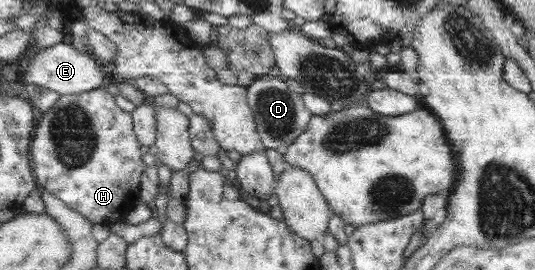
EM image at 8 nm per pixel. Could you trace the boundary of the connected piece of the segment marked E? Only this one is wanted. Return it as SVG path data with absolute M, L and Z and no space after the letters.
M68 41L39 49L24 69L23 81L26 85L37 84L37 86L59 92L60 96L67 96L67 94L83 94L83 92L101 88L105 82L105 74L101 70L99 60L90 51L81 53Z

